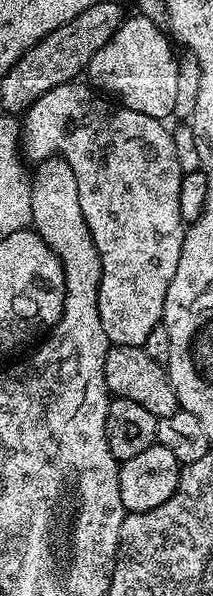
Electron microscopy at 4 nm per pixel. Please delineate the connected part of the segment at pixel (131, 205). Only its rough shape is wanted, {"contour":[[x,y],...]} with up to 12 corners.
{"contour":[[63,83],[22,115],[102,261],[109,344],[161,326],[186,224],[173,132]]}

